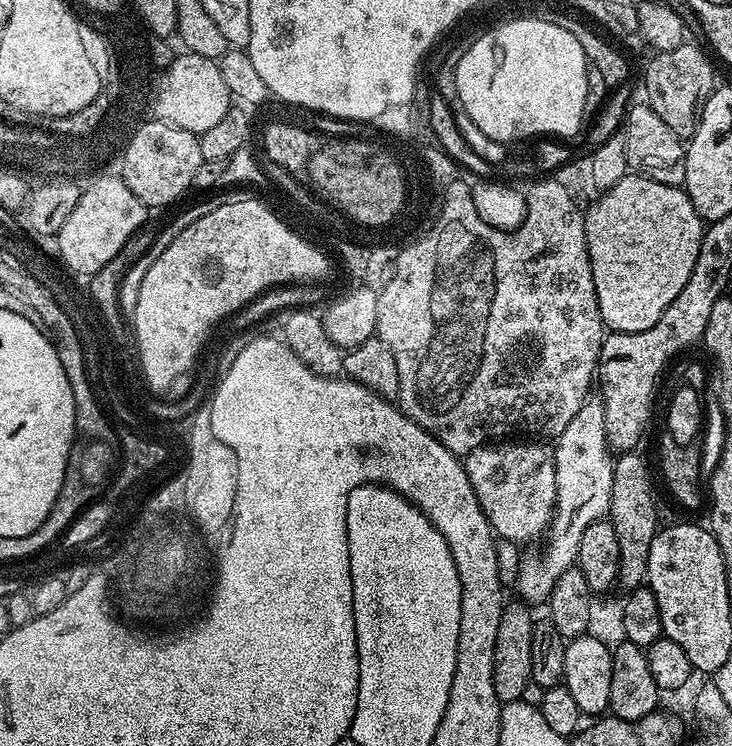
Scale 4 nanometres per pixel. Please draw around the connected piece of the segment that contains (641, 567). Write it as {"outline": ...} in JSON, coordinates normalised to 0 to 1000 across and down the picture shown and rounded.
{"outline":[[[865,603],[840,613],[836,623],[836,661],[829,690],[844,716],[844,783],[852,791],[876,787],[885,775],[888,732],[899,712],[895,702],[898,666],[891,666],[891,638],[885,622]]]}

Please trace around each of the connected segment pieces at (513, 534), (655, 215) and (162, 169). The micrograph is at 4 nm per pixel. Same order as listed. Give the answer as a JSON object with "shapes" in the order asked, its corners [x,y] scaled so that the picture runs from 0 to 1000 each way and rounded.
{"shapes":[[[[668,592],[657,595],[656,599],[650,601],[645,606],[639,607],[638,611],[633,613],[634,629],[637,635],[642,641],[642,651],[648,651],[648,662],[653,668],[653,678],[658,678],[658,684],[664,689],[664,694],[669,700],[673,714],[682,721],[694,723],[697,727],[702,727],[709,732],[719,732],[725,724],[732,724],[745,717],[749,712],[749,704],[754,701],[754,694],[760,684],[760,613],[755,602],[749,601],[743,592],[727,592],[732,595],[699,595],[705,592]]],[[[857,233],[840,249],[829,253],[798,292],[798,312],[817,394],[817,410],[827,436],[836,445],[876,445],[888,442],[899,426],[932,394],[932,383],[954,351],[954,335],[964,304],[948,282],[939,257],[921,247],[893,244],[885,236]]],[[[195,168],[187,174],[186,188],[176,200],[175,217],[161,225],[163,235],[178,255],[197,272],[198,280],[224,279],[235,273],[251,256],[264,251],[266,233],[275,218],[273,188],[253,177],[224,172],[224,168]]]]}

